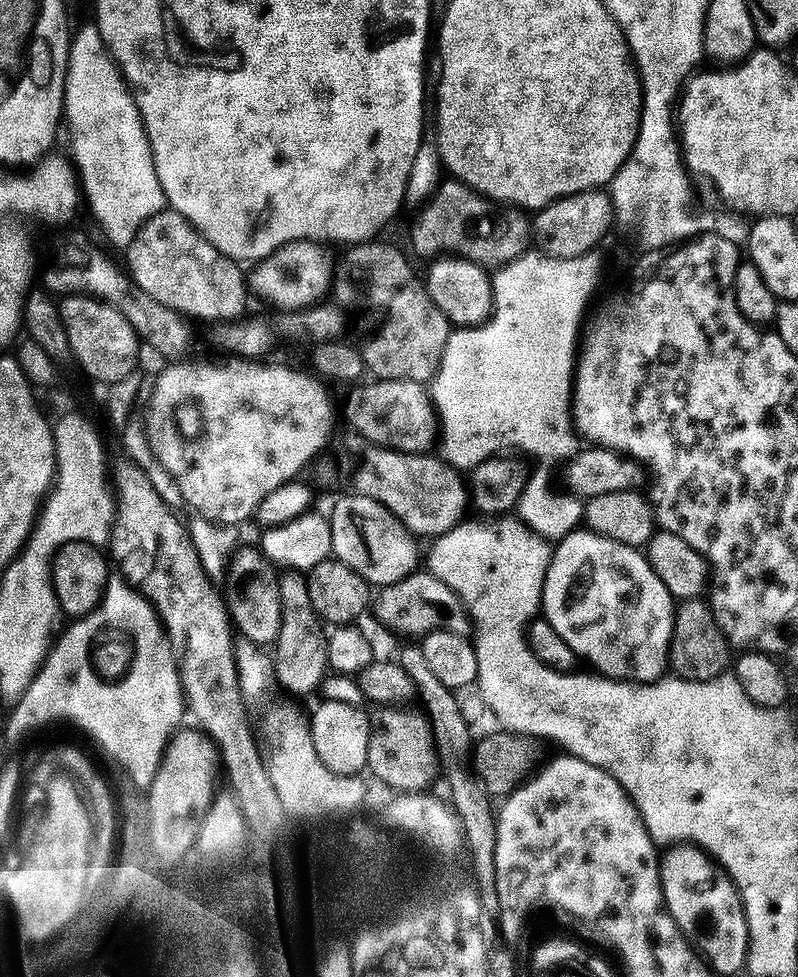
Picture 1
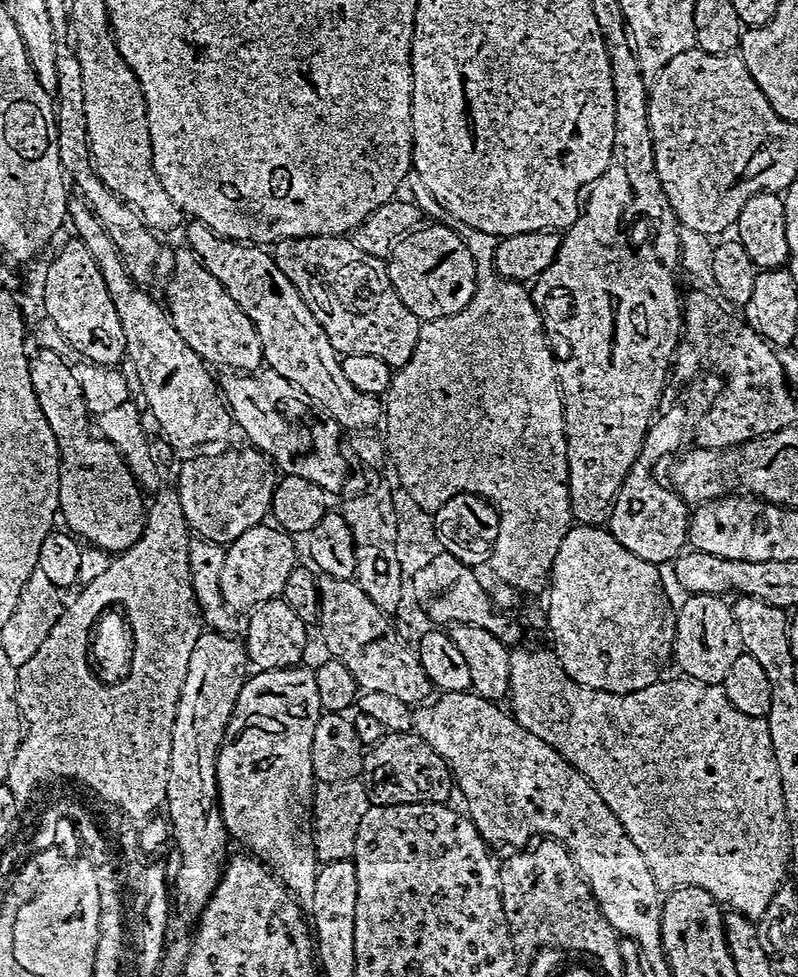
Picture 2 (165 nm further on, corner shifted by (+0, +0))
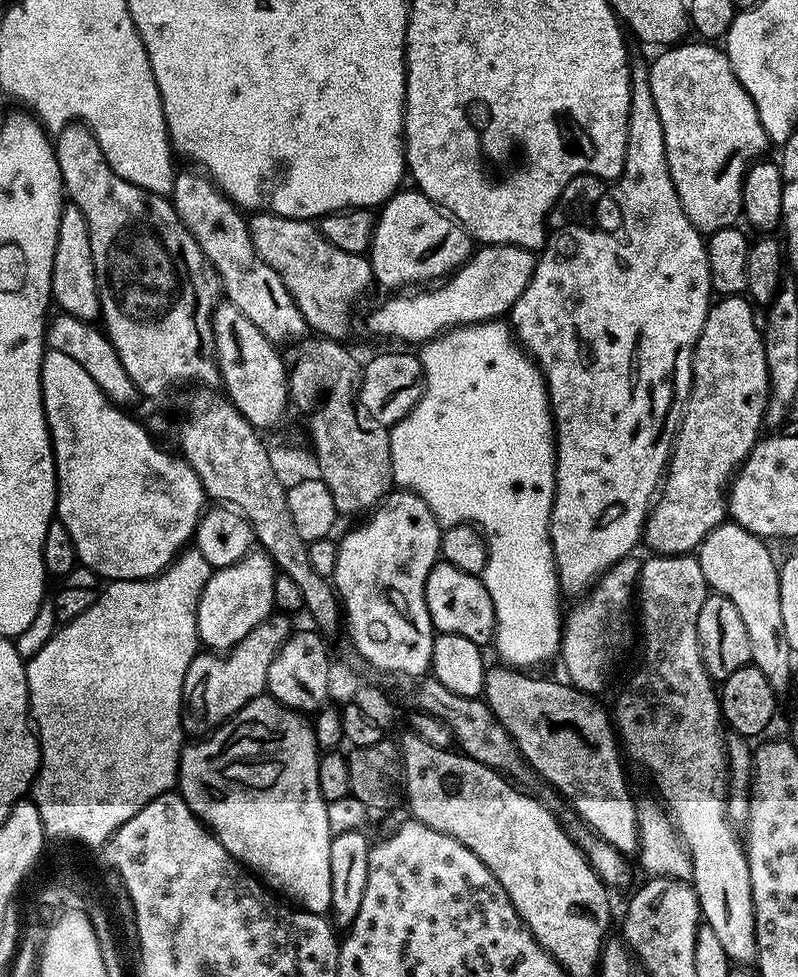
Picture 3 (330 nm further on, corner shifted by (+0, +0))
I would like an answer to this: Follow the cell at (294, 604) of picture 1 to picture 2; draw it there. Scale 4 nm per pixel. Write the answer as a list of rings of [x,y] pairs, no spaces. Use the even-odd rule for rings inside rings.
[[[310,667],[257,671],[244,683],[238,705],[240,733],[225,743],[218,765],[218,803],[229,835],[241,840],[251,855],[263,864],[298,901],[301,909],[313,907],[318,887],[318,859],[314,843],[314,786],[312,769],[314,730],[322,715],[316,673]]]

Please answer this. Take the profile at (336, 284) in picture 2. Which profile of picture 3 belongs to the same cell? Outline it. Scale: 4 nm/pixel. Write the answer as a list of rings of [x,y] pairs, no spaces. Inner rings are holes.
[[[257,212],[249,215],[247,222],[252,245],[258,258],[262,258],[262,262],[266,262],[266,266],[270,266],[270,270],[274,270],[278,278],[282,278],[282,286],[290,290],[290,298],[294,298],[309,329],[321,337],[343,341],[348,327],[352,324],[352,307],[355,306],[356,299],[374,284],[372,265],[369,264],[367,255],[350,254],[346,250],[338,250],[338,246],[330,246],[330,242],[326,242],[319,227],[307,220],[276,216],[273,212]]]

